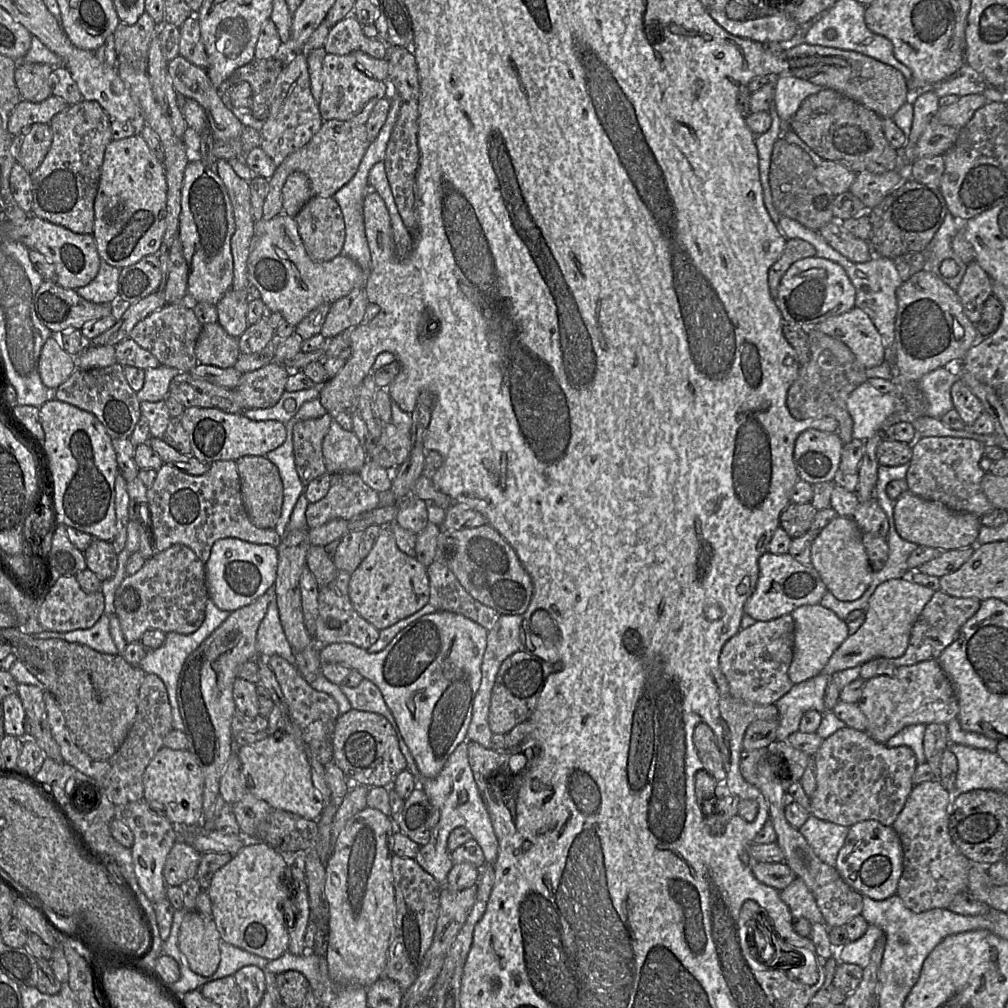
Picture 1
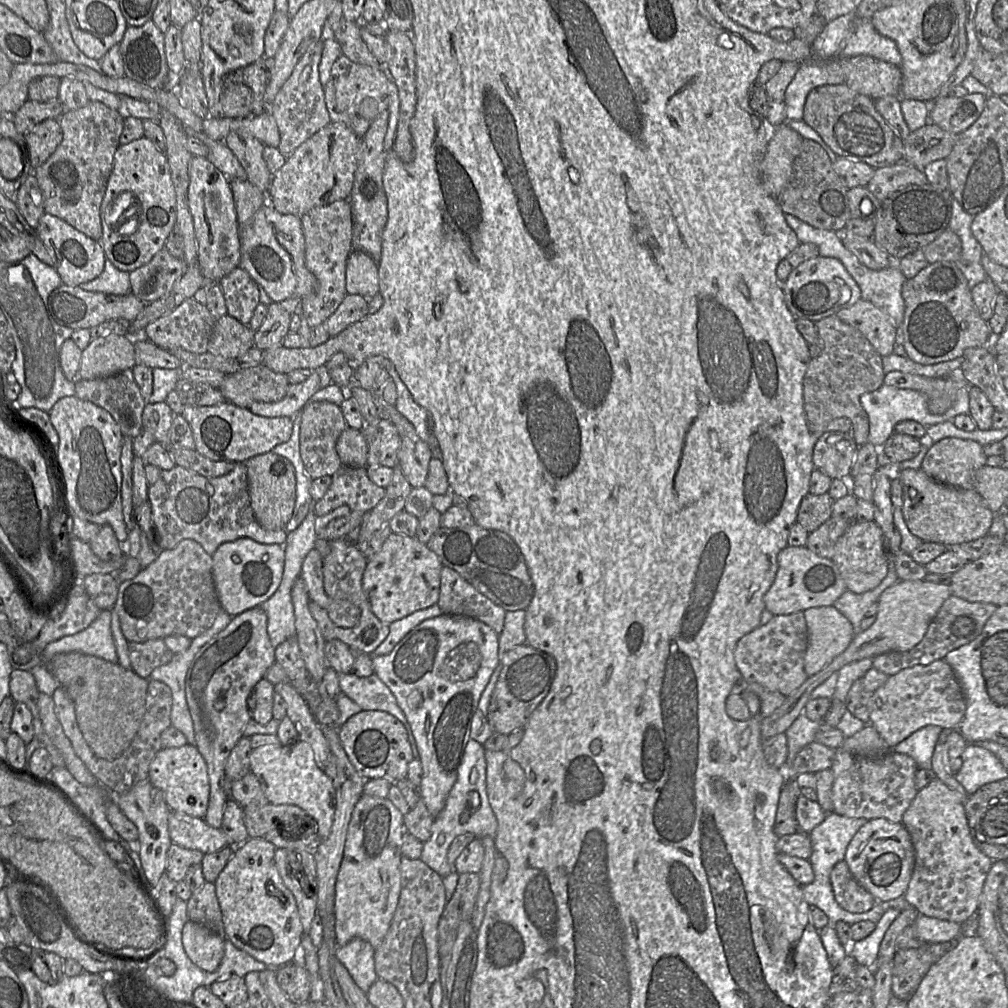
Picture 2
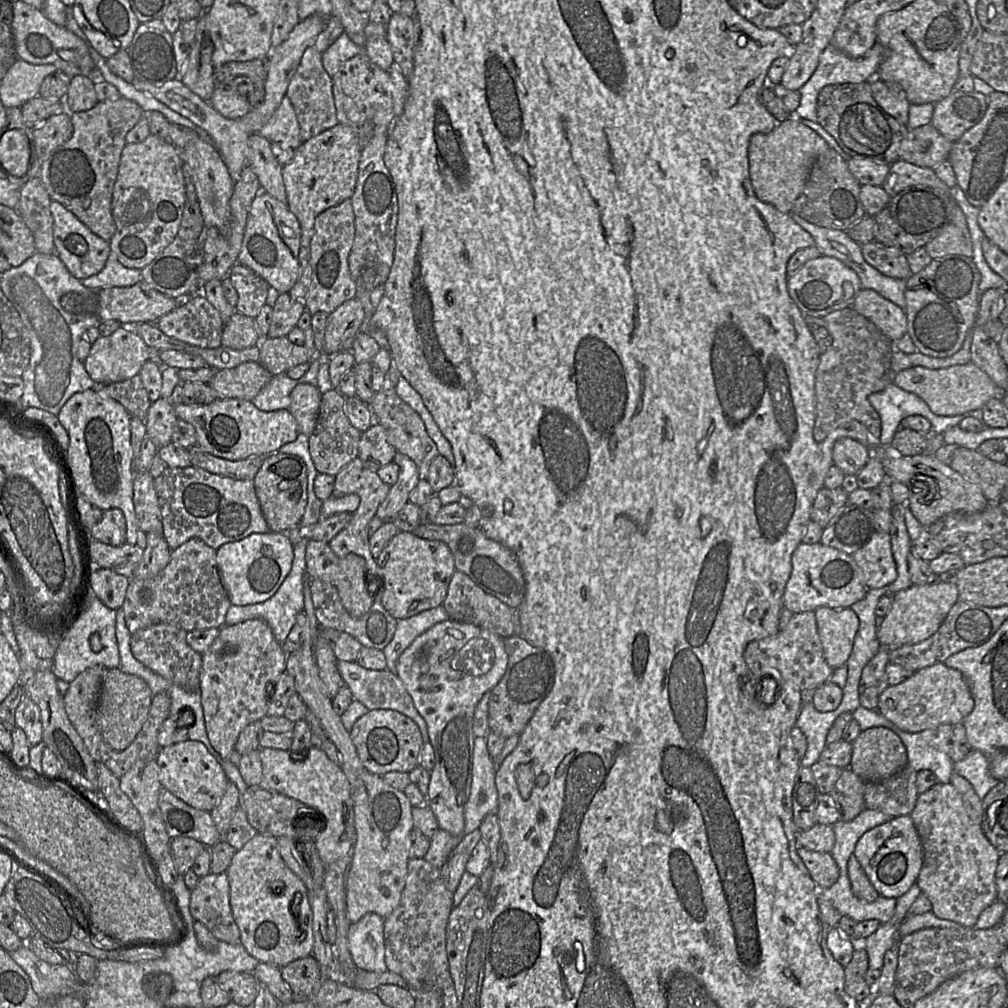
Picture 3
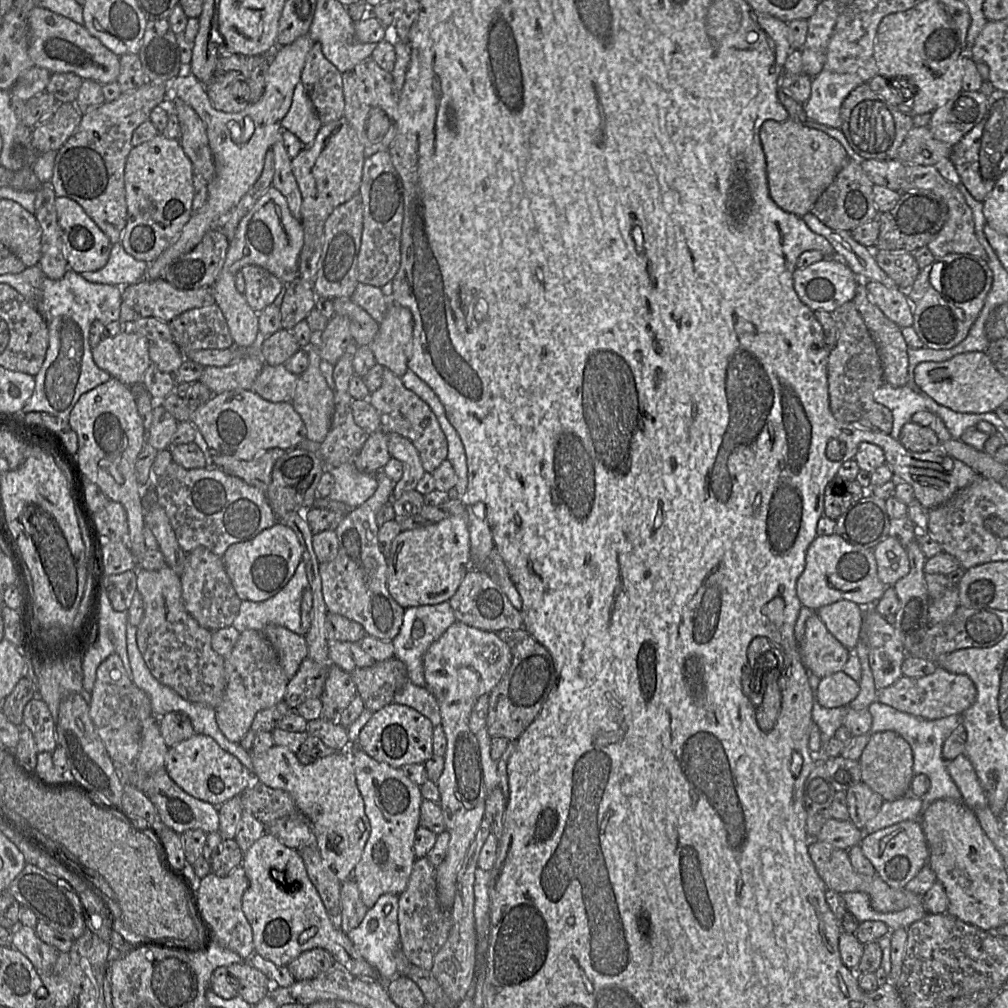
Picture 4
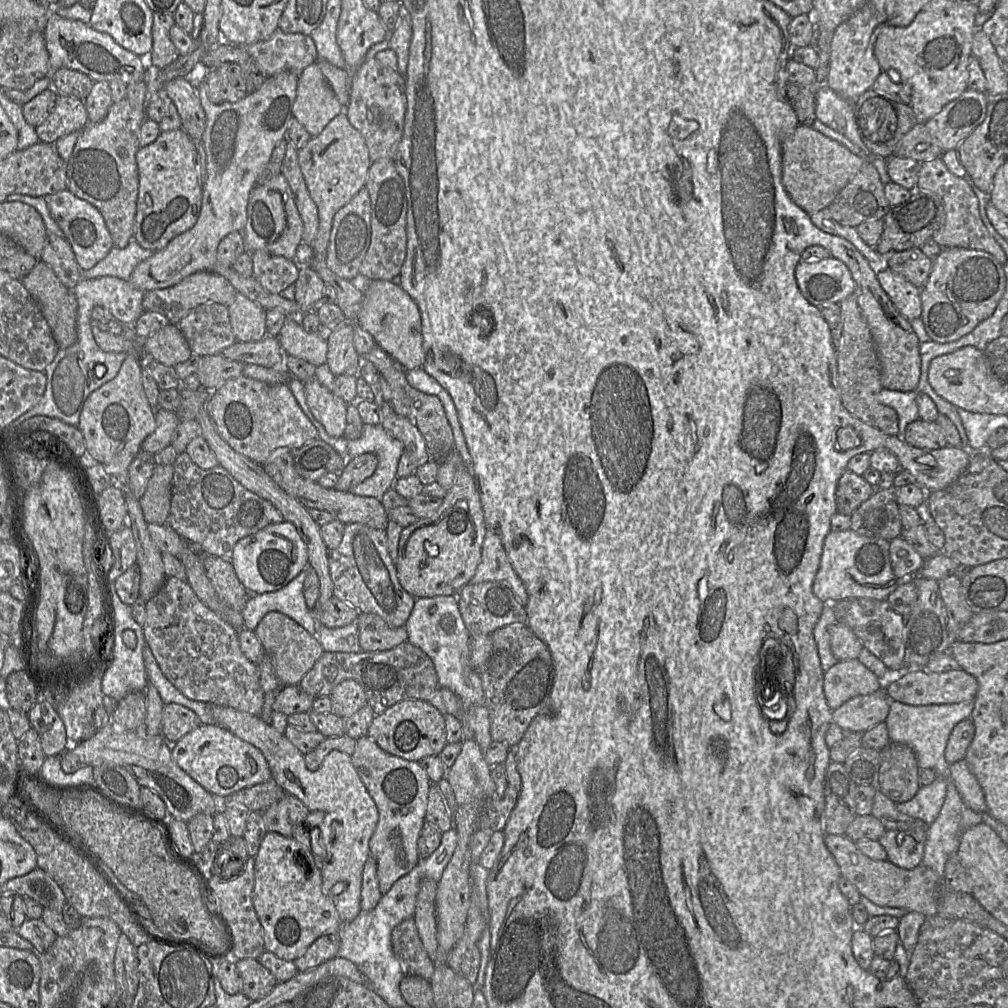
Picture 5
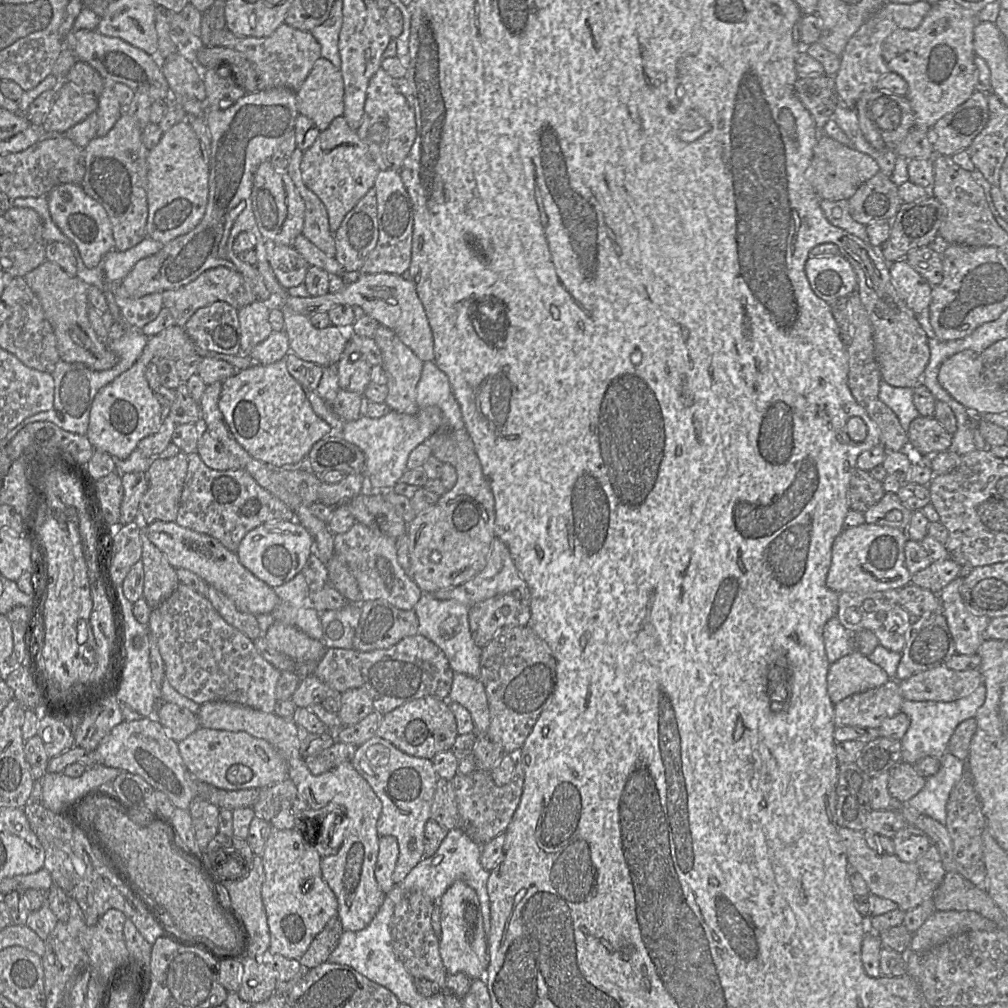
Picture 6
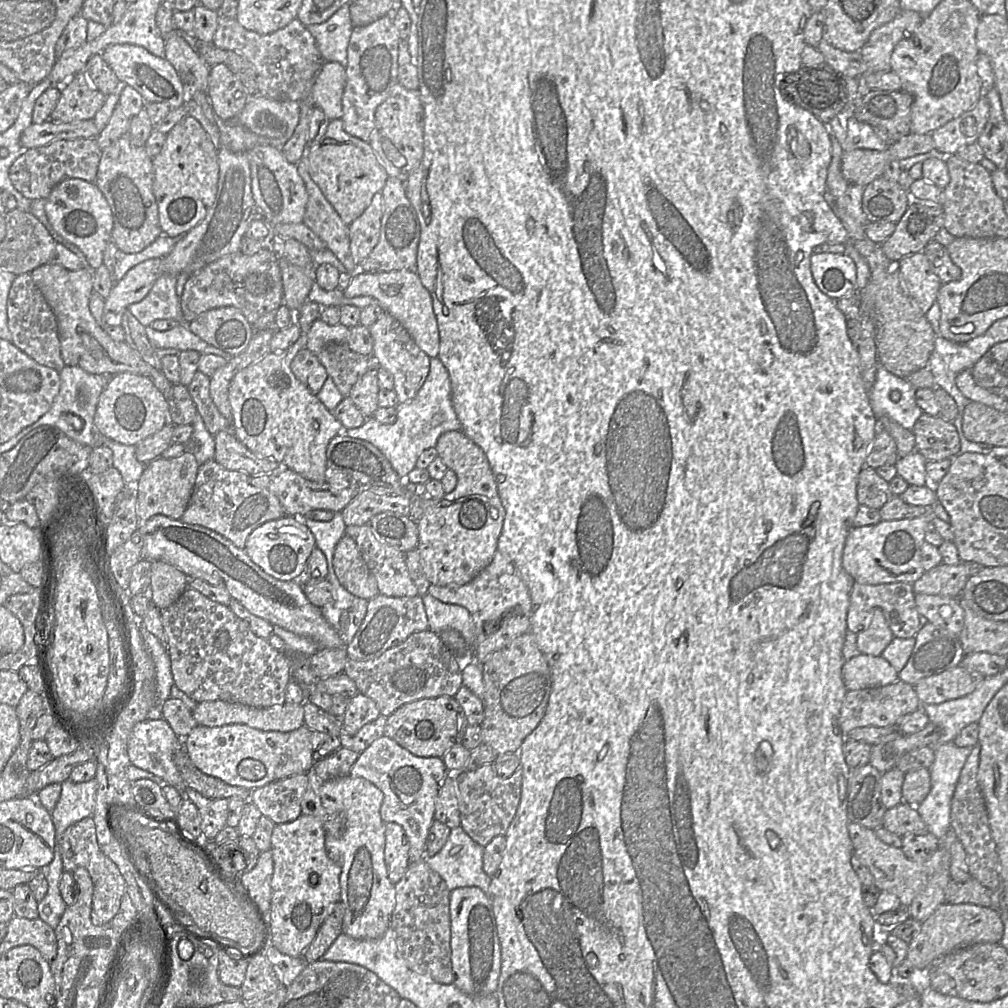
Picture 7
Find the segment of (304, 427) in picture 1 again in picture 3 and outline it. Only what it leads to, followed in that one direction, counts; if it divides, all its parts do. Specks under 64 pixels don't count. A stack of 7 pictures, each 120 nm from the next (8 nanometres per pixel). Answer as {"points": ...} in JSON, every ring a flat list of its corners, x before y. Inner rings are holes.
{"points":[[337,388,322,394,319,416,309,436,309,452,320,474,336,476,341,469,359,455,361,434,349,421,345,412,346,397]]}

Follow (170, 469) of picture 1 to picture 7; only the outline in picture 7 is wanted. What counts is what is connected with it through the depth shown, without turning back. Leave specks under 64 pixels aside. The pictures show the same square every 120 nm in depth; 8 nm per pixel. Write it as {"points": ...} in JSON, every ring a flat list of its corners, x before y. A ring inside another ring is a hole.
{"points":[[209,460,199,466,191,497,180,520,215,531,236,547,244,549,254,529,285,516,278,498,267,489,253,486,247,473,228,470,215,460]]}

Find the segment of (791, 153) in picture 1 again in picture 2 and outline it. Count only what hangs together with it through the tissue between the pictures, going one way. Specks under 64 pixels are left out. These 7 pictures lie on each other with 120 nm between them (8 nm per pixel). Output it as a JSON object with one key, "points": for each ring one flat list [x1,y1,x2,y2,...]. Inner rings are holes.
{"points":[[804,138,793,161,792,175,776,201,784,213,815,228,844,232,847,221,851,219,847,196,849,189,845,180,833,169,833,162,822,146]]}

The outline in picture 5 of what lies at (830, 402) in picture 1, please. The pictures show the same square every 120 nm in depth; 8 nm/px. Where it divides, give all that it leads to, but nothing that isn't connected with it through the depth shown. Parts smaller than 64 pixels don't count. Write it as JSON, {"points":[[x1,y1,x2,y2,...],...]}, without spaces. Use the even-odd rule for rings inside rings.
{"points":[[855,294,848,296,840,303,840,308,842,335,837,349,837,379,841,402,851,415,862,422,875,427,882,433,897,436,899,432,899,420,896,411,893,408,880,403,878,400,878,394,882,389,880,363,871,331,859,308,857,296]]}

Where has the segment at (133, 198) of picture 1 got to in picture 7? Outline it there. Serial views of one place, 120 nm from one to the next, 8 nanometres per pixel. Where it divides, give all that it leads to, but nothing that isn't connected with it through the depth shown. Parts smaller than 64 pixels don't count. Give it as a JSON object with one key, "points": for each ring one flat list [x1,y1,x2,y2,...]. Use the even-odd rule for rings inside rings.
{"points":[[186,115,166,134,161,151,153,157,153,169,153,193,162,234,182,237,205,218,215,201,219,179,218,149,200,122]]}

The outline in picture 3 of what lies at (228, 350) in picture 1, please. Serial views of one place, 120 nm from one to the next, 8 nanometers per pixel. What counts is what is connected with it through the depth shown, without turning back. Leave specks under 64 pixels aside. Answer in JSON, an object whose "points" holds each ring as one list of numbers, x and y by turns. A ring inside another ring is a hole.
{"points":[[237,312,224,325,221,346,242,350,260,345,261,340,255,318]]}

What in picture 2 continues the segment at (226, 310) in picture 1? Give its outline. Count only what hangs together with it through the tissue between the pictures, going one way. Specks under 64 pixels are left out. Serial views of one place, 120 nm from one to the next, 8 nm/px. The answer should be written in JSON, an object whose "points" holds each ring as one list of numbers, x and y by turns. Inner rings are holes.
{"points":[[237,267,220,280,227,314,248,325,260,303,259,285,242,267]]}

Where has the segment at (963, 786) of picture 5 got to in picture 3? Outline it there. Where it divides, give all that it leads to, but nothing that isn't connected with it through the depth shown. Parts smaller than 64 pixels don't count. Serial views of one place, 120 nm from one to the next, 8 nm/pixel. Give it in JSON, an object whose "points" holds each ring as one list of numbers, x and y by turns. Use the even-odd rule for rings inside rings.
{"points":[[971,749,963,760,953,763,953,770,970,783,981,800,1000,782,990,774,988,759,978,750]]}

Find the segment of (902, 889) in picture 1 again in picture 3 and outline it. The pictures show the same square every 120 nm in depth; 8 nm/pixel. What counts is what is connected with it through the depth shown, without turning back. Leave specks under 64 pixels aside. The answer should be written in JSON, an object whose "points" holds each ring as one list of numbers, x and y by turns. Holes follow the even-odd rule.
{"points":[[936,783,918,795,910,814,921,840,923,863,916,880,932,904,931,912,944,920,973,928,981,912,997,901,995,872,1001,853,971,820,953,785]]}

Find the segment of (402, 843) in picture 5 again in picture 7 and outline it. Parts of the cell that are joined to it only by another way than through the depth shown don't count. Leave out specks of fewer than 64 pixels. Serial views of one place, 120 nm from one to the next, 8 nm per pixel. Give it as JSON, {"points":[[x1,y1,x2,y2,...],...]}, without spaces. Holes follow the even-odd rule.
{"points":[[387,736,378,738,361,752,350,771,352,777,362,777,383,792,381,818,384,823,395,822,403,827,410,845,409,865,426,858,439,788,448,773,442,757,416,756]]}

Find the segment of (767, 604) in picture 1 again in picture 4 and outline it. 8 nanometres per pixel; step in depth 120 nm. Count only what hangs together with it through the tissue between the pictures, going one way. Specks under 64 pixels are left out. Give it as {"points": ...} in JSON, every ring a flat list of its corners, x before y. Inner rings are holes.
{"points":[[837,534,817,536,809,545,805,568,796,582,796,593,804,607,818,608,840,600,852,601,860,606,875,605,887,586,877,576,873,549,851,545]]}

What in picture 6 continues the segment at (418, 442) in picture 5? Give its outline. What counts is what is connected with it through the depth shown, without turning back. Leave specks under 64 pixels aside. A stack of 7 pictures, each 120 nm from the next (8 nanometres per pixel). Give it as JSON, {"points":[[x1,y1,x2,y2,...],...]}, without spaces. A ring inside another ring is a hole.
{"points":[[378,325,374,340,381,350,382,366,388,378,386,405,399,413,416,414,416,389,424,362,385,326]]}

